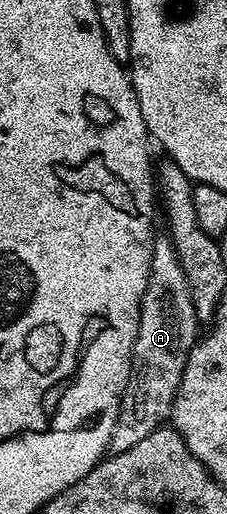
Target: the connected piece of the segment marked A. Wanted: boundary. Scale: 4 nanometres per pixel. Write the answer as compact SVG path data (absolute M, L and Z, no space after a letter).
M168 235L157 236L152 243L150 275L140 304L138 335L134 339L132 370L126 391L120 400L118 419L110 435L108 453L121 454L146 439L171 418L172 404L182 383L186 359L198 340L198 322L186 273Z

